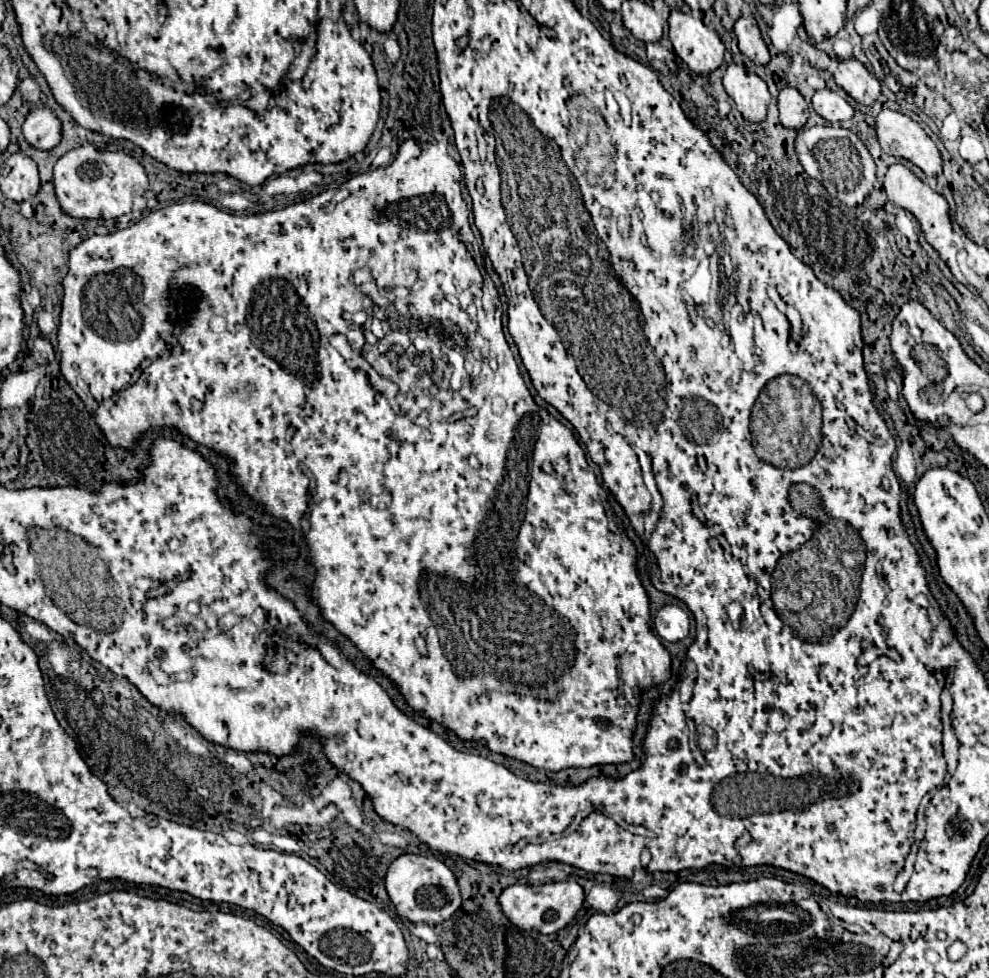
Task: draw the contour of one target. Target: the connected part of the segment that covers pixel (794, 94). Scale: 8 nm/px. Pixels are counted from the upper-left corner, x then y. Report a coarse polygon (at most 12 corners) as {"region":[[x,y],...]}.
{"region":[[796,88],[778,94],[780,124],[802,130],[808,104]]}

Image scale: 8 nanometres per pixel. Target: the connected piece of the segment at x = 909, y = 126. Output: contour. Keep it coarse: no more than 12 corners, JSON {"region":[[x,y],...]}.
{"region":[[894,110],[876,116],[886,154],[926,176],[942,174],[940,152],[918,122]]}

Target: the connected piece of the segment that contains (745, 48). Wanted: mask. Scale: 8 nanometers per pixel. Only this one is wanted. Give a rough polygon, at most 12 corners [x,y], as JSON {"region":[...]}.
{"region":[[742,16],[734,34],[738,48],[754,64],[770,54],[752,16]]}

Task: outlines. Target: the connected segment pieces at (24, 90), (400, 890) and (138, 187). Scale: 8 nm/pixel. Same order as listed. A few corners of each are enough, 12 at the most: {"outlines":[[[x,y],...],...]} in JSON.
{"outlines":[[[32,78],[18,84],[24,102],[40,100],[40,86]],[[398,856],[384,886],[414,924],[448,920],[462,902],[434,856]],[[82,144],[54,164],[72,218],[120,218],[148,188],[124,152]]]}

